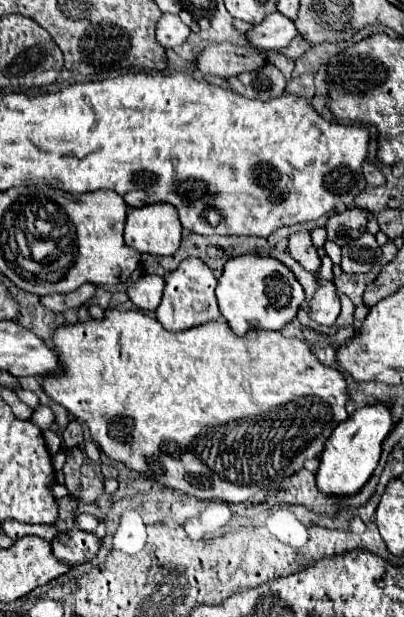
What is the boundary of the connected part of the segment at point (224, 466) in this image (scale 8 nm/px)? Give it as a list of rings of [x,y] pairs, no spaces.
[[[105,310],[103,320],[87,320],[87,322],[75,322],[75,324],[59,324],[53,332],[53,350],[59,358],[59,370],[55,374],[43,376],[41,388],[43,392],[59,406],[63,406],[71,416],[85,422],[89,426],[91,438],[97,442],[97,446],[107,454],[107,458],[115,462],[123,462],[129,470],[155,480],[163,484],[165,488],[195,496],[199,500],[223,500],[227,504],[245,502],[251,496],[255,496],[261,490],[269,490],[283,478],[293,476],[303,468],[303,462],[307,458],[319,456],[323,452],[323,446],[335,426],[347,418],[345,402],[347,402],[347,382],[335,368],[323,366],[311,348],[299,340],[299,338],[285,338],[279,332],[265,332],[265,330],[251,330],[247,338],[239,338],[237,334],[231,334],[231,328],[223,320],[207,322],[197,328],[189,328],[183,332],[167,332],[159,322],[139,310],[131,312],[119,312],[119,310]]]

